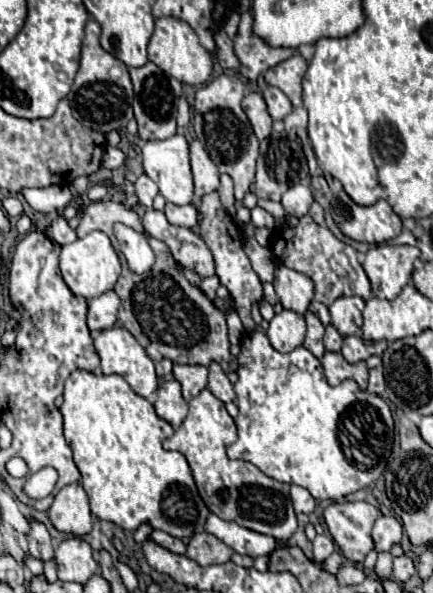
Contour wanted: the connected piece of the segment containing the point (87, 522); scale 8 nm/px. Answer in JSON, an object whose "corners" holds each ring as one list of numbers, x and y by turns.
{"corners":[[79,483,65,485,49,509,49,519,53,527,61,533,83,537,91,531,93,519,89,511,89,499]]}

